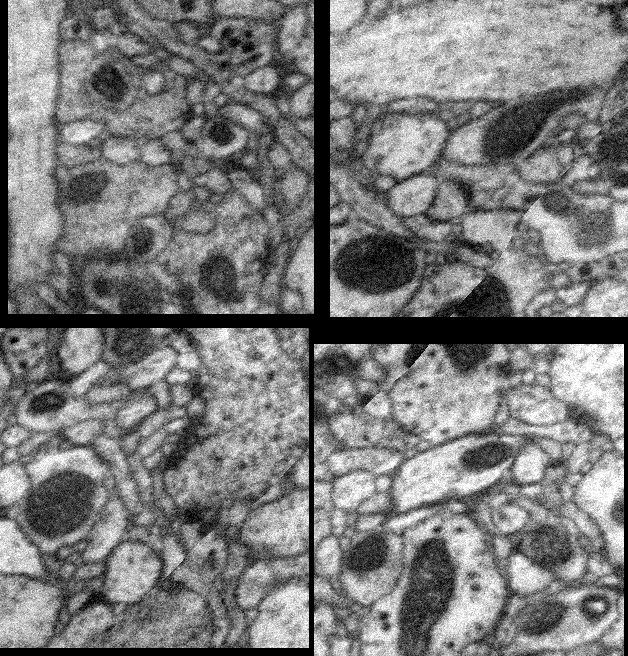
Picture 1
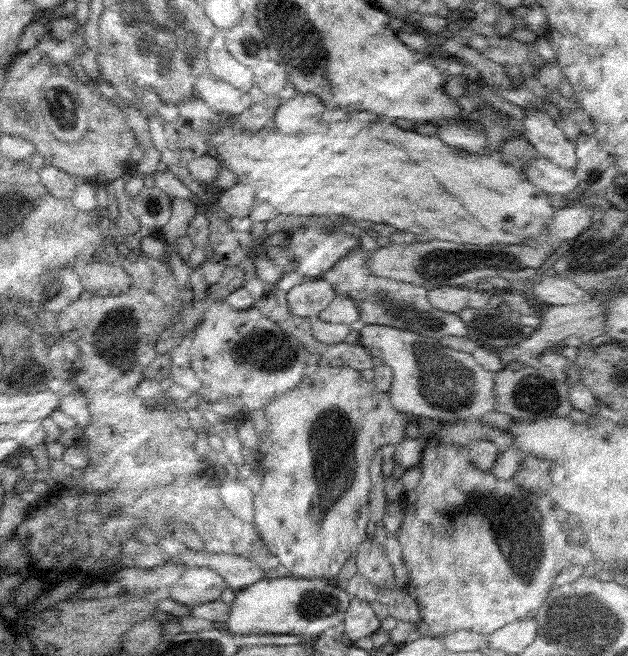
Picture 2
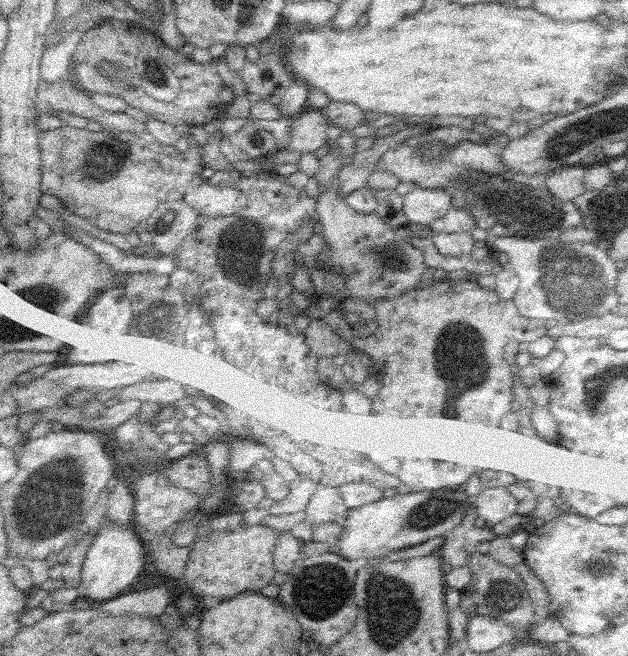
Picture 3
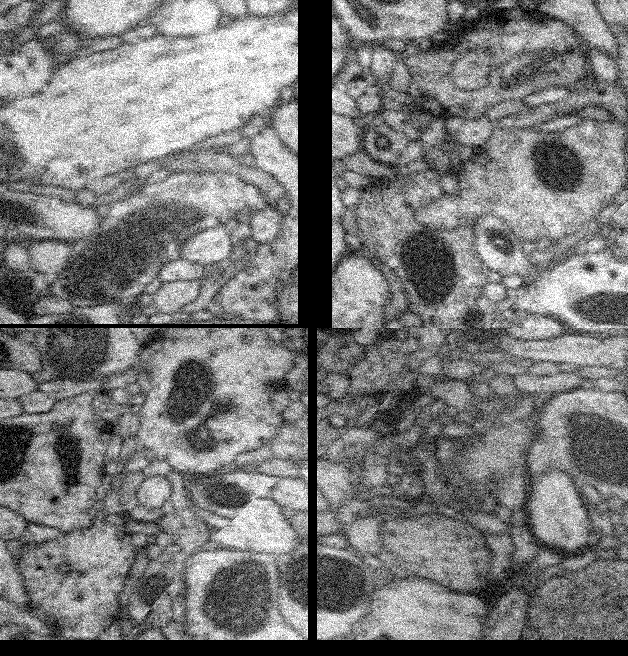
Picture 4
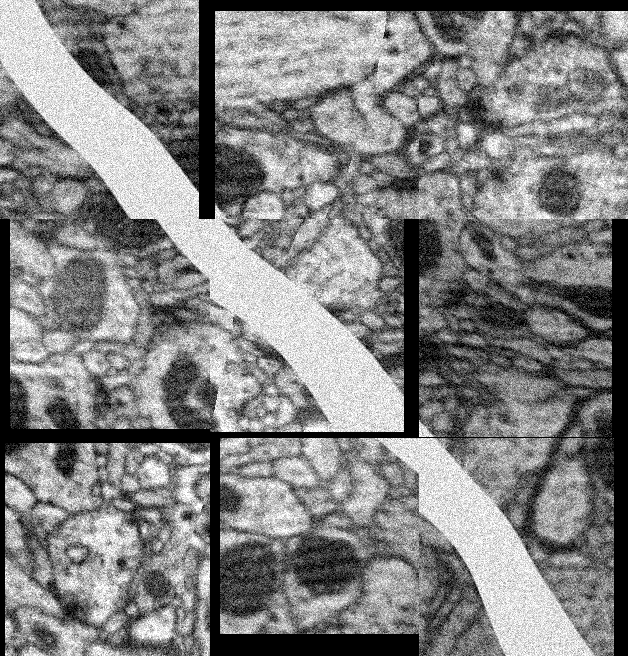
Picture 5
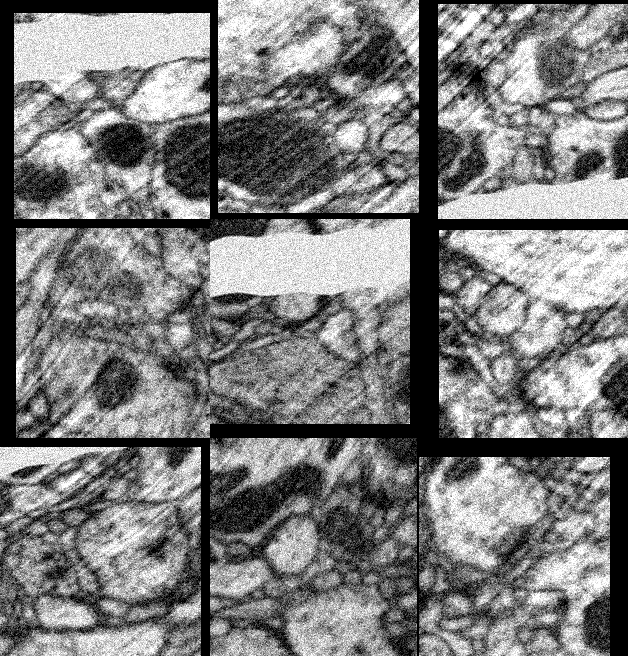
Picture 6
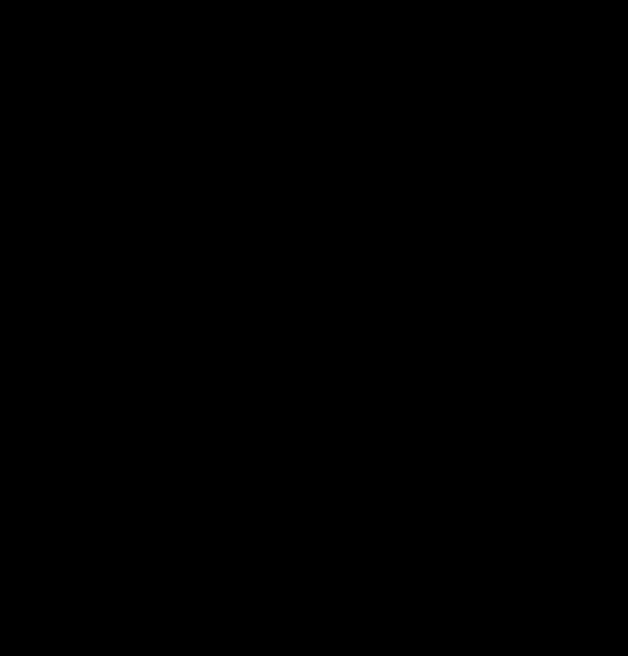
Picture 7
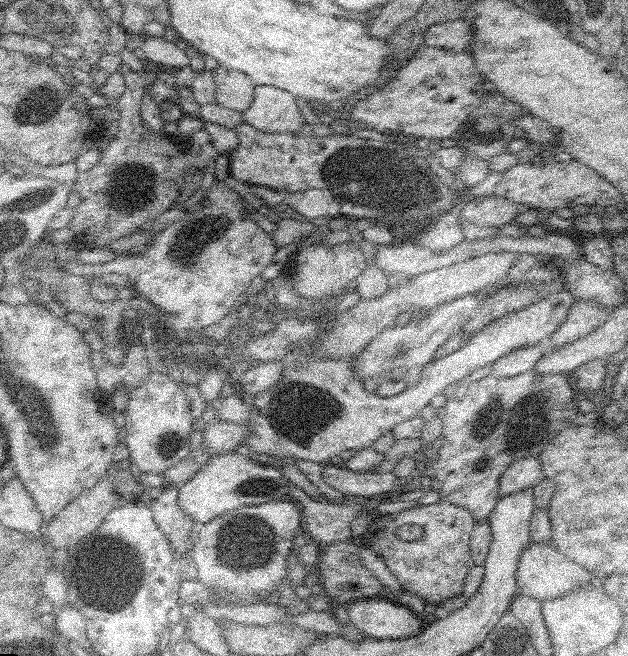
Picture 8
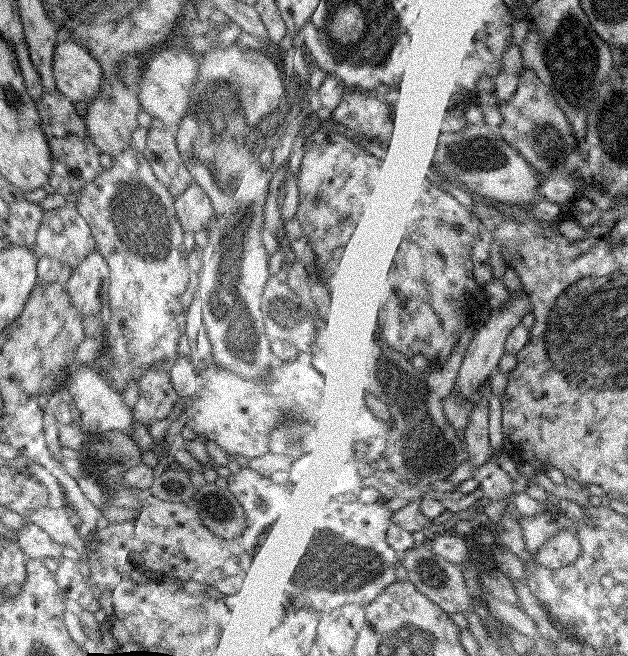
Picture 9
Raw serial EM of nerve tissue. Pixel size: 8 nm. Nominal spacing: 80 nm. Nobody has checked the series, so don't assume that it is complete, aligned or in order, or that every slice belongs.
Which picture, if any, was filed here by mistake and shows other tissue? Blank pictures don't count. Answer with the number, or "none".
9

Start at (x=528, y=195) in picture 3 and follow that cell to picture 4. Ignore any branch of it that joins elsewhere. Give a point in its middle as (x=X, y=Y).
(x=142, y=234)

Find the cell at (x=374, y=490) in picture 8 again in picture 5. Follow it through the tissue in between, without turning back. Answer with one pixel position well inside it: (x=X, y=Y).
(x=184, y=487)

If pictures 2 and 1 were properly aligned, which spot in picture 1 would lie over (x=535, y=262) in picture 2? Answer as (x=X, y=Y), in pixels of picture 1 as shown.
(x=607, y=80)

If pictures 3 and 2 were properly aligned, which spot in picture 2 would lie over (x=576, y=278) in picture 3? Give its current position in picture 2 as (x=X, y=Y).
(x=449, y=377)

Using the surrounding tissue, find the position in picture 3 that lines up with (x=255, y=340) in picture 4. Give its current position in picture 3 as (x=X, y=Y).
(x=395, y=323)

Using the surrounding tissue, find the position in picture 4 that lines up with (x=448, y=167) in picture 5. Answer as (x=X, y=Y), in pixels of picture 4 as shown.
(x=423, y=161)

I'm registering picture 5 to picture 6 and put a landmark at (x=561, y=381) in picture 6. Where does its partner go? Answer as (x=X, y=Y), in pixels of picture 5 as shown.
(x=310, y=163)

